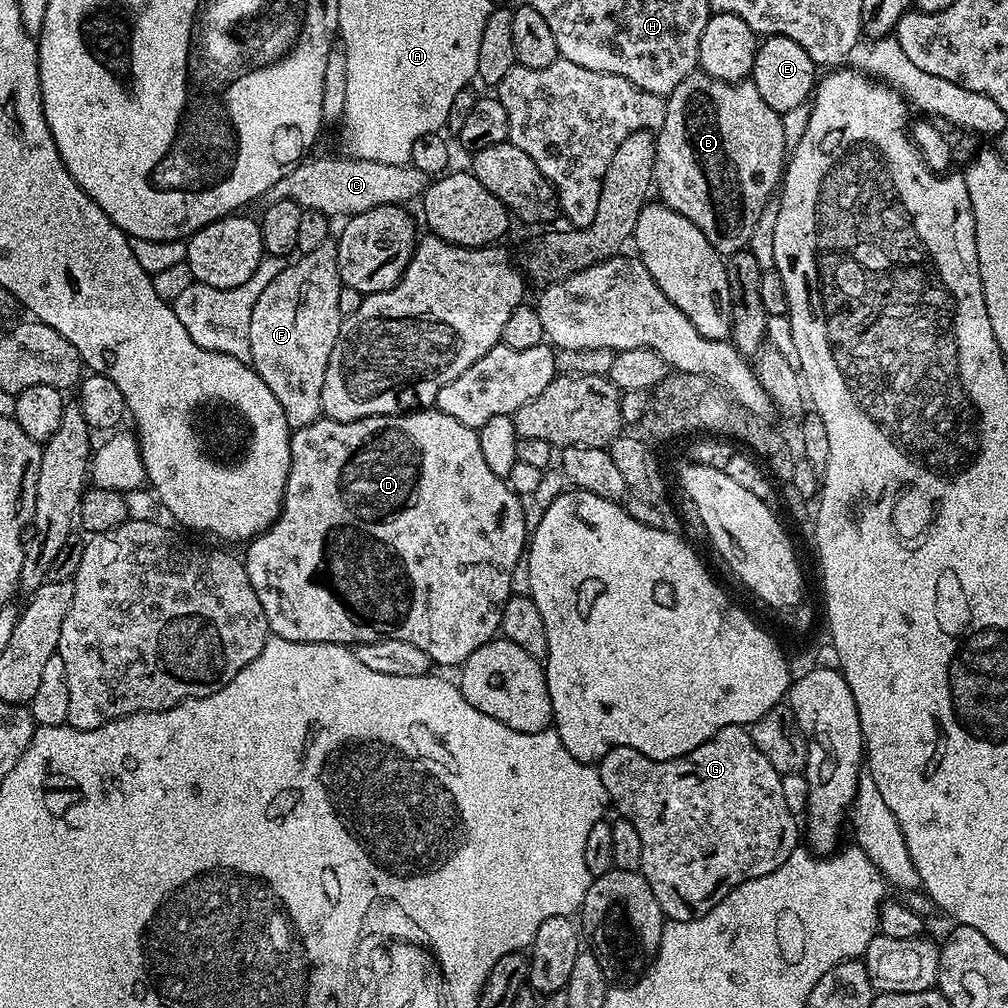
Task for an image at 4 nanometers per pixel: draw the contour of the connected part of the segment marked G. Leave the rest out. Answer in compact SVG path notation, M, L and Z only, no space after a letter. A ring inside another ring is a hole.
M739 724L726 726L714 733L709 740L702 742L702 746L690 750L690 754L682 754L678 758L670 758L669 760L646 758L646 754L634 750L631 746L611 748L598 761L598 771L602 778L602 786L606 786L606 794L611 807L617 808L620 811L617 813L623 819L628 820L634 826L634 830L638 830L638 838L642 838L640 872L646 878L646 882L650 882L650 890L654 890L654 898L658 898L658 906L662 906L664 915L669 921L697 920L698 917L704 916L711 908L718 906L718 902L728 900L735 893L732 891L736 887L739 889L741 886L747 885L750 880L769 876L771 872L778 870L778 866L782 866L782 862L786 862L786 858L790 858L790 854L798 846L798 840L796 840L798 820L792 815L792 811L788 809L786 801L784 801L782 774L778 770L774 770L774 766L770 766L766 754L762 754L762 750L758 750L758 746L754 746L751 731L747 727Z

